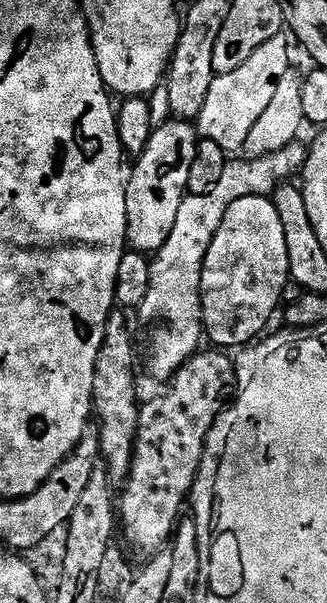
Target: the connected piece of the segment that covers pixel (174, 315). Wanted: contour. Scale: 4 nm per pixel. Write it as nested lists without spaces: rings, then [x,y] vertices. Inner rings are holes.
[[[297,141],[286,145],[286,149],[257,159],[233,158],[226,169],[222,169],[222,177],[210,193],[185,195],[174,221],[174,229],[170,237],[166,237],[166,245],[151,256],[150,293],[146,293],[146,301],[142,301],[138,309],[143,322],[145,319],[148,323],[156,323],[152,340],[148,343],[148,371],[154,378],[161,381],[171,379],[188,359],[201,350],[200,339],[202,343],[205,338],[200,300],[202,269],[206,253],[210,253],[210,241],[214,241],[214,233],[218,233],[218,225],[222,225],[226,209],[242,197],[271,197],[282,183],[299,176],[304,162],[308,160],[308,147],[302,144]]]

